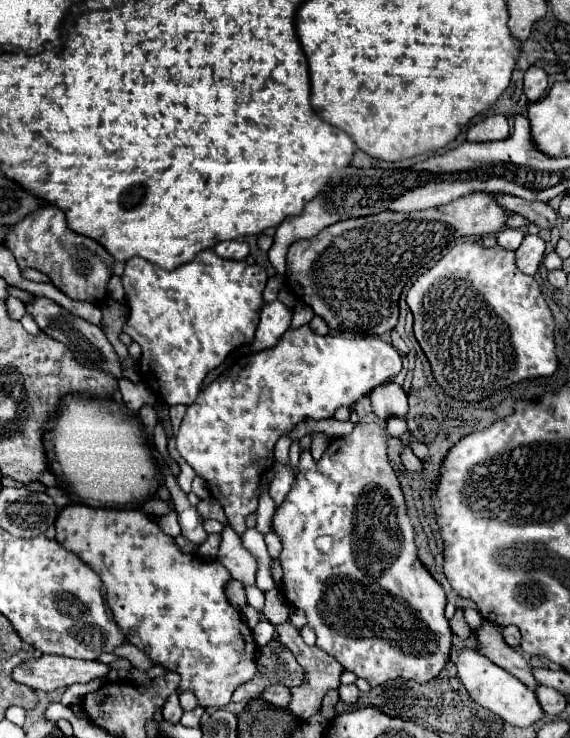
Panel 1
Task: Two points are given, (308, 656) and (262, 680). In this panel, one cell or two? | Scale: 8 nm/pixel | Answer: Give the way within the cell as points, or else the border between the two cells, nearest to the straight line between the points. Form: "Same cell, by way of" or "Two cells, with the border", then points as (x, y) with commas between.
Two cells, with the border (276, 637), (286, 649), (292, 651), (296, 661), (298, 661), (305, 673), (304, 684), (291, 688)

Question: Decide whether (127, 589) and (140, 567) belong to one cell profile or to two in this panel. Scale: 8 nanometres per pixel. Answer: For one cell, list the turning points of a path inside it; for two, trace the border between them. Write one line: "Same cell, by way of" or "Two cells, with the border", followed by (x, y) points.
Same cell, by way of (131, 585)

